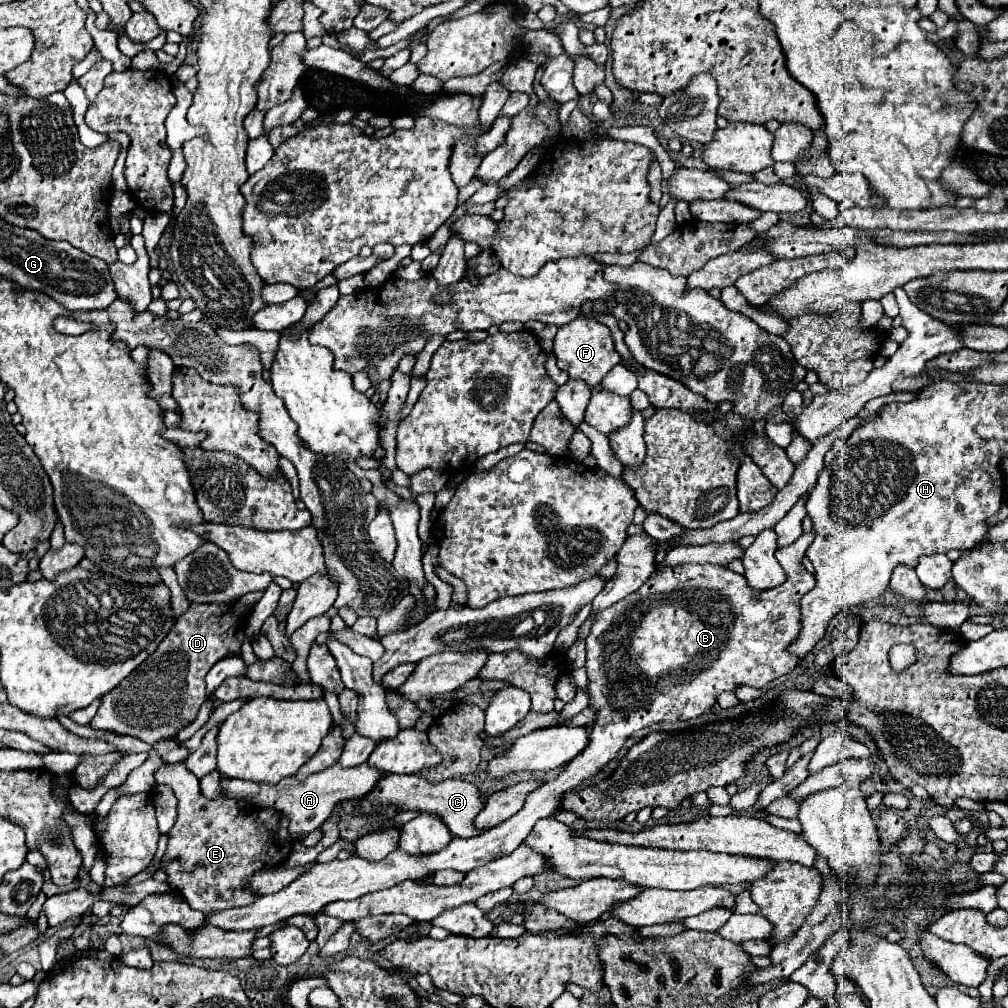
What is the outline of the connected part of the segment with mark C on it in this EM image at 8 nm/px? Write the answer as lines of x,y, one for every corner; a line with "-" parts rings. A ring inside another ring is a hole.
388,774
388,776
382,776
382,780
378,780
378,784
374,786
374,792
358,800
358,804
362,804
362,812
370,812
370,808
378,812
378,808
390,808
390,804
394,804
394,808
398,810
416,810
416,812
436,814
442,818
442,822
448,826
448,830
454,836
470,838
470,836
480,834
476,832
472,822
474,822
474,816
484,806
484,798
480,796
478,788
466,780
450,778
450,780
432,784
424,780
420,774

